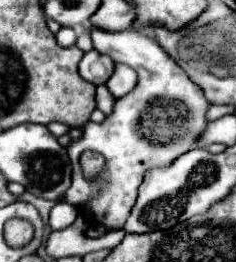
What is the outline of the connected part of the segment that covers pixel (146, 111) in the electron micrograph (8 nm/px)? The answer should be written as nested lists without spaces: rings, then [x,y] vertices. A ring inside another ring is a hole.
[[[86,23],[84,27],[88,27],[92,33],[94,49],[110,55],[116,63],[130,65],[138,73],[138,83],[136,83],[134,91],[126,93],[122,99],[116,99],[112,113],[106,115],[106,119],[102,123],[88,121],[82,129],[82,137],[72,141],[66,147],[74,175],[72,175],[72,187],[68,187],[66,195],[62,195],[62,199],[66,203],[78,207],[80,211],[88,211],[88,223],[92,227],[96,225],[96,227],[104,227],[106,231],[118,231],[124,227],[124,223],[136,203],[138,185],[142,183],[144,173],[154,167],[168,167],[174,159],[178,159],[186,151],[194,149],[198,137],[206,131],[206,125],[208,125],[206,111],[210,105],[206,103],[202,89],[198,85],[194,85],[192,79],[186,75],[186,71],[182,71],[182,67],[178,67],[178,63],[174,63],[174,59],[170,59],[170,55],[166,55],[166,51],[162,51],[162,47],[158,47],[158,43],[154,39],[150,39],[148,35],[142,35],[134,29],[108,33],[108,31],[100,31],[100,29],[92,27],[90,23]],[[84,151],[96,151],[106,159],[104,179],[98,177],[98,185],[88,185],[88,181],[82,177],[78,161]]]

